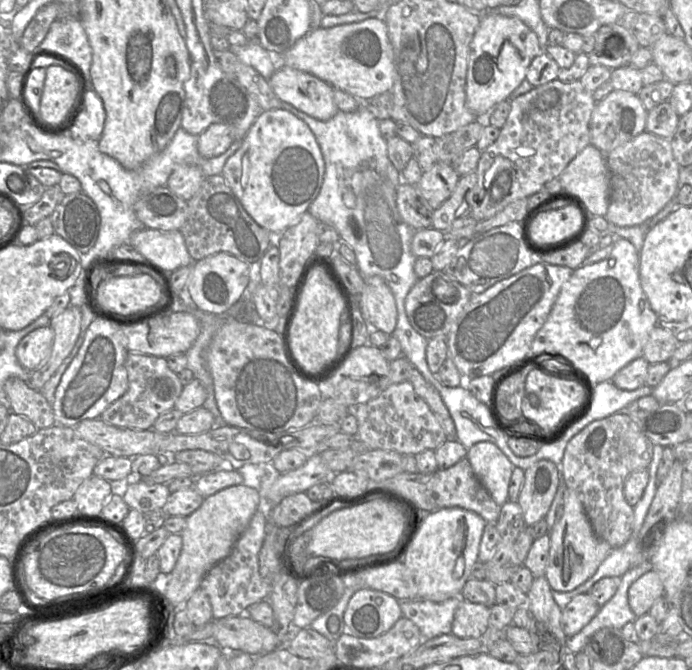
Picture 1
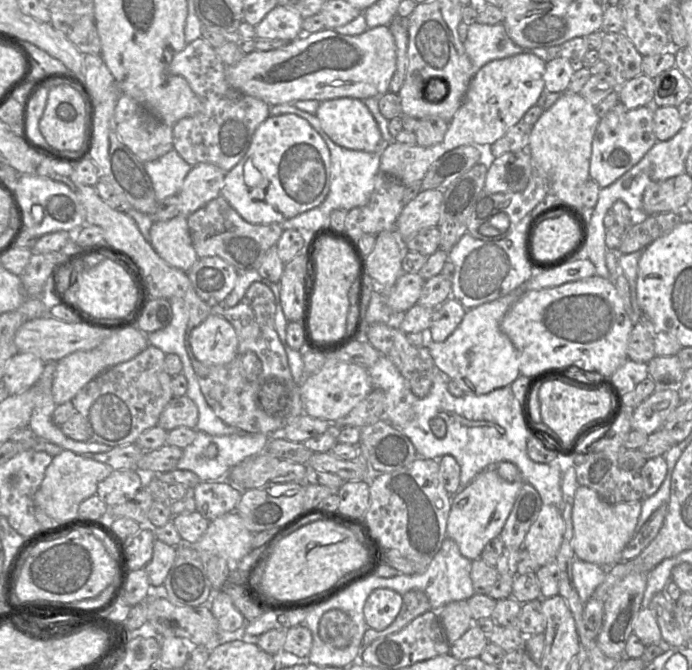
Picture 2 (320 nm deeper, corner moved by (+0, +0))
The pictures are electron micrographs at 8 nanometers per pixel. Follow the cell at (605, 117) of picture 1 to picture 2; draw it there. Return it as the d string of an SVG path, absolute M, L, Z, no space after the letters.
M621 102L600 118L593 142L589 175L600 188L613 184L635 166L657 142L654 133L654 107L629 109Z

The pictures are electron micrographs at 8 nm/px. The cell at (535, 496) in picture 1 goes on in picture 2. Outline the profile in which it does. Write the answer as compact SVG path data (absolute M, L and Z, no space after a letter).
M543 504L525 536L522 548L534 557L539 567L556 562L564 532L561 510L555 505Z

